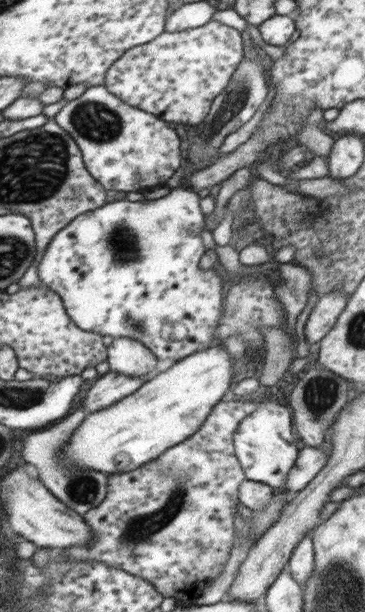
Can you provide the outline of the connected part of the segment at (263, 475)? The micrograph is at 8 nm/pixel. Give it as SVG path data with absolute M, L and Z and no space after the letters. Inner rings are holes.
M277 401L262 403L249 417L243 419L233 435L235 455L240 461L240 466L244 471L246 479L268 485L274 491L284 491L287 476L291 468L294 467L300 452L299 447L295 444L297 438L292 422L292 411Z

